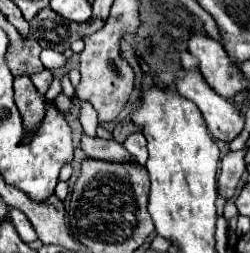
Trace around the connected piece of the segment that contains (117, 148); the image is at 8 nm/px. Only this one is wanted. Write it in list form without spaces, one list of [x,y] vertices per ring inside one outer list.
[[[82,133],[82,151],[88,157],[94,159],[106,159],[106,161],[124,161],[124,159],[132,159],[128,155],[128,151],[124,149],[124,145],[116,143],[114,139],[100,139],[100,137],[90,137],[86,133]]]

